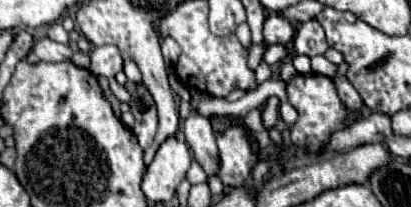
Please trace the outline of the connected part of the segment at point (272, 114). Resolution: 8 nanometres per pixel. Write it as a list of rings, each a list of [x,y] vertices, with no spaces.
[[[271,97],[267,100],[262,113],[262,122],[267,129],[273,128],[279,119],[278,106],[279,100],[277,97]]]

